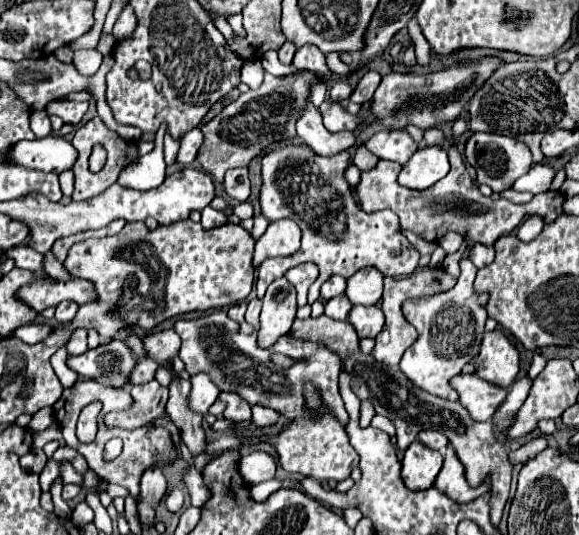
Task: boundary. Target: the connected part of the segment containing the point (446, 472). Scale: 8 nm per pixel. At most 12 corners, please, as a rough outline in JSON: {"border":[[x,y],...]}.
{"border":[[452,447],[434,481],[452,501],[470,503],[486,493],[472,489]]}

